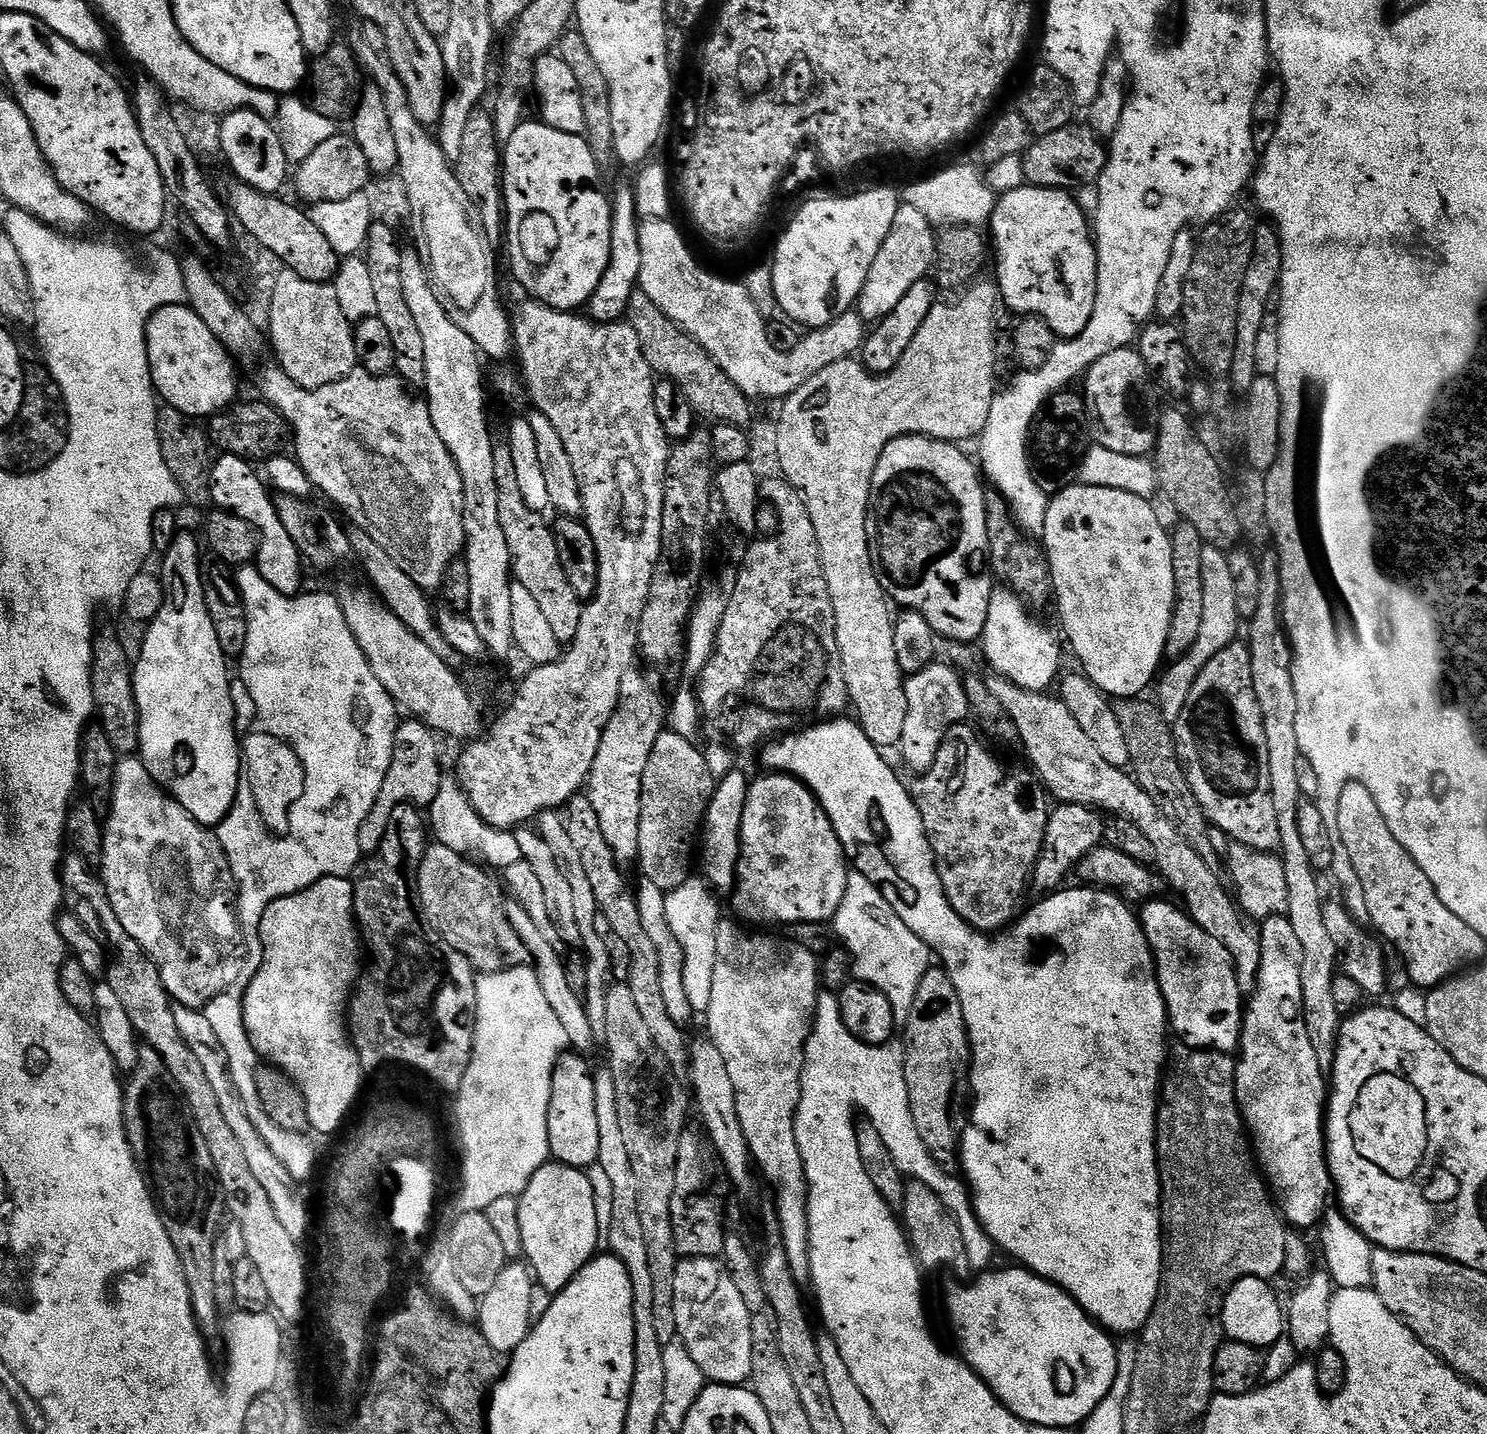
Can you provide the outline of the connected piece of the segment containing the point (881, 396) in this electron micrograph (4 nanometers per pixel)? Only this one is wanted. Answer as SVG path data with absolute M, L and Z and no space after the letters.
M977 279L967 291L957 295L960 297L957 298L956 304L943 304L943 302L933 304L930 314L926 314L926 322L922 322L922 326L918 326L918 334L914 334L914 342L910 342L910 346L906 346L906 354L902 354L902 358L894 366L894 370L890 370L885 376L872 375L856 358L834 362L834 366L826 366L822 370L818 370L818 374L814 374L814 378L810 378L810 382L806 382L798 390L794 390L794 394L787 396L779 405L779 408L781 407L780 421L776 424L776 460L780 463L779 475L787 480L790 486L794 486L800 491L801 496L804 497L806 510L810 512L810 522L814 524L814 534L818 538L818 554L822 562L822 574L826 578L826 590L830 594L832 603L832 622L836 626L836 645L840 651L850 708L851 711L856 711L855 719L858 721L860 729L866 734L866 738L870 738L870 742L874 742L874 746L881 750L895 749L902 738L902 729L906 726L906 690L904 689L906 677L904 671L898 666L898 657L894 650L894 612L891 612L893 609L890 607L890 601L884 595L882 586L874 574L874 562L870 558L870 542L866 534L870 486L874 482L874 470L878 466L878 458L882 458L882 450L886 450L886 446L890 446L890 442L894 442L898 438L928 436L931 440L964 442L960 440L975 441L984 431L986 418L990 418L992 399L996 397L998 391L998 385L996 385L998 369L994 364L994 346L998 333L998 328L995 327L998 288L991 279L989 279L990 281L984 279Z

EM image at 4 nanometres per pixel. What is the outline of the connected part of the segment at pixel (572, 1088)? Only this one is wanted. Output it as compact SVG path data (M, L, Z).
M565 1051L558 1058L552 1075L552 1093L548 1111L550 1156L557 1164L571 1168L589 1169L598 1158L598 1110L594 1098L594 1068L583 1055Z

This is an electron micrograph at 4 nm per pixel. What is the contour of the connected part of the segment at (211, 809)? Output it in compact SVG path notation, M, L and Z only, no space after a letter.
M181 531L170 550L163 553L166 581L162 610L147 625L140 657L135 657L132 685L140 714L140 751L138 759L157 784L173 796L186 811L205 826L218 826L234 806L240 785L242 744L234 722L234 702L230 698L232 680L228 676L229 657L218 646L218 633L210 622L206 598L202 594L200 544L190 533Z

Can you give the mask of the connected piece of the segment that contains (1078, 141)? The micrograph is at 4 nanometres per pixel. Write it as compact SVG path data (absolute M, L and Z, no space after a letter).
M1073 122L1062 130L1037 135L1022 159L1024 179L1034 188L1077 190L1087 184L1095 185L1108 165L1105 141L1084 122Z

